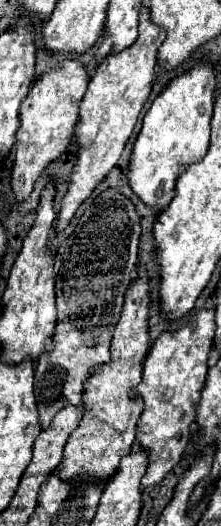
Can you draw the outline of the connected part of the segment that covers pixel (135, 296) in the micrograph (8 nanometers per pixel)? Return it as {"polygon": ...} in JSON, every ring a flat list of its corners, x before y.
{"polygon":[[143,276,137,278,125,294,121,318,113,330,111,362,93,368,85,380,85,412,79,426,71,432,65,444,63,460,59,466,61,480,85,478,89,482,107,482,119,470,119,460,131,452,135,442,135,426,143,410,143,402,133,390,141,382,141,362,149,350,149,306,149,280]]}

